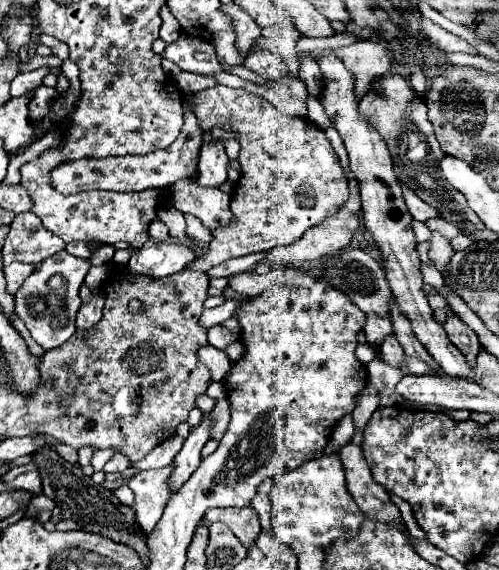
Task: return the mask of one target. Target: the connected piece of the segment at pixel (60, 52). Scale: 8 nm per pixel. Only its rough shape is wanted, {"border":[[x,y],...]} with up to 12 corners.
{"border":[[38,35],[38,41],[46,45],[52,55],[62,61],[68,59],[68,47],[48,35]]}

